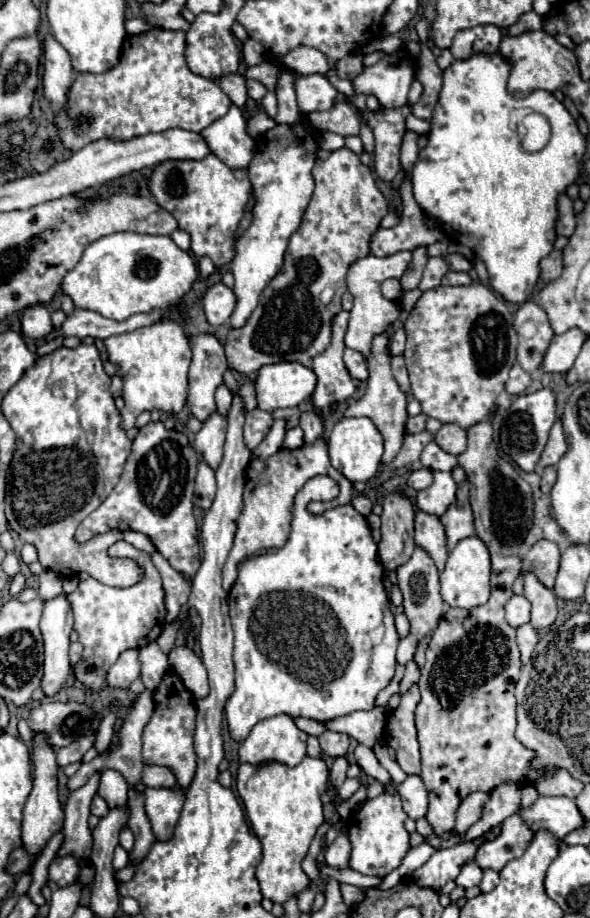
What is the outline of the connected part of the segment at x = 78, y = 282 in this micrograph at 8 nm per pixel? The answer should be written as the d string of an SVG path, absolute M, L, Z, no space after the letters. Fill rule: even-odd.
M114 233L86 247L80 263L64 277L62 291L72 297L76 307L124 321L134 313L148 313L156 307L180 303L196 281L196 259L188 251L182 251L172 237Z

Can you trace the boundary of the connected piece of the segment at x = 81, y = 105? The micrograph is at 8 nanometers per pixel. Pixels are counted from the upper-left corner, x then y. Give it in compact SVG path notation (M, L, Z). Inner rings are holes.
M152 29L124 39L120 63L114 69L100 75L78 73L68 91L68 103L54 117L64 147L78 151L84 143L94 143L102 137L134 139L170 127L202 131L224 117L230 107L228 95L214 81L192 75L184 51L184 31Z

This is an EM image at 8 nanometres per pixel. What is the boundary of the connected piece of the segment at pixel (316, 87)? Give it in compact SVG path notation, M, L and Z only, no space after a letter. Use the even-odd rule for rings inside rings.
M296 75L296 95L300 111L312 113L334 107L338 91L324 75Z

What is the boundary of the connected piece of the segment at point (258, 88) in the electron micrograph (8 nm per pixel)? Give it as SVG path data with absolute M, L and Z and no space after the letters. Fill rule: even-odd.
M248 79L246 87L248 87L248 95L256 101L262 101L262 97L268 93L268 89L260 81L254 81L254 79Z

